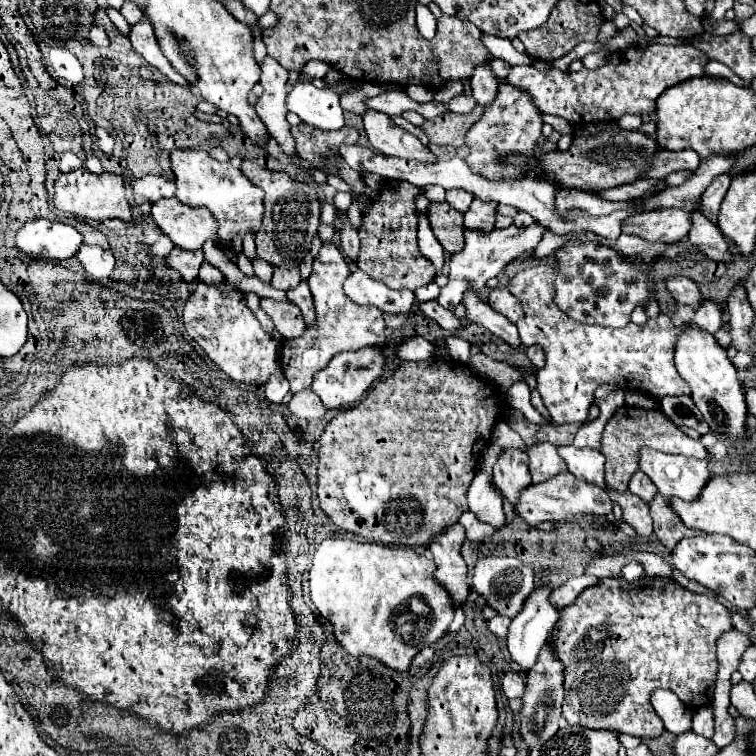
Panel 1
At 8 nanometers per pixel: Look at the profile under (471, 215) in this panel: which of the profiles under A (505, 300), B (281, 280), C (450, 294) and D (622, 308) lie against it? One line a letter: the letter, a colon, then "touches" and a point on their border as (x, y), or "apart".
A: apart
B: apart
C: touches (479, 228)
D: apart

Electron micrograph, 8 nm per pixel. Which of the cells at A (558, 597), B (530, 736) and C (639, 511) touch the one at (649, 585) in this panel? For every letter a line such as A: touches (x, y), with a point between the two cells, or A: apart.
A: touches (578, 595)
B: touches (563, 675)
C: apart

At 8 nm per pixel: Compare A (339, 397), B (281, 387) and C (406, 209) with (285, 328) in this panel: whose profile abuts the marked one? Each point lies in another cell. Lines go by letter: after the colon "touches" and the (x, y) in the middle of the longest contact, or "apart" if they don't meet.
A: apart
B: apart
C: apart

